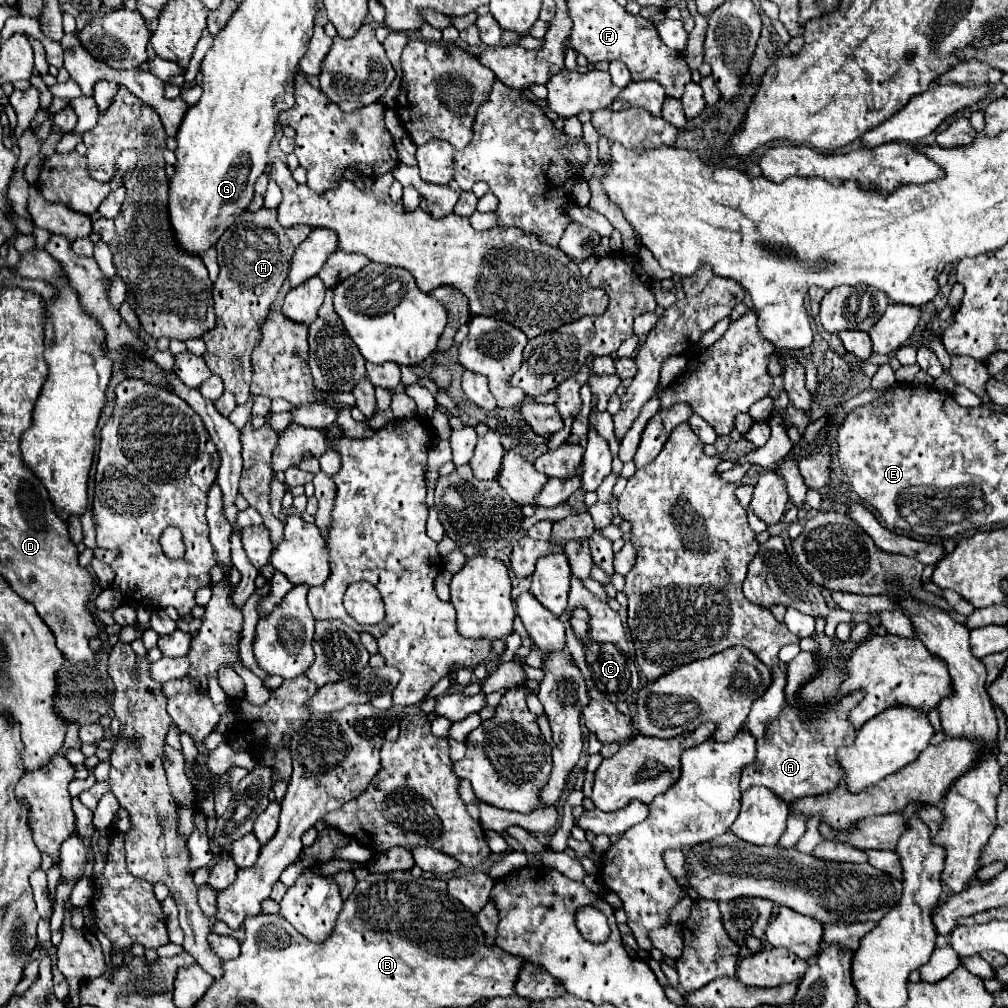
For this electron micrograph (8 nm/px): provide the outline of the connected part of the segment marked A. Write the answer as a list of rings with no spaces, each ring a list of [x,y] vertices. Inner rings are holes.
[[[852,692],[844,696],[818,720],[804,720],[796,708],[784,704],[780,718],[768,724],[764,738],[760,738],[756,744],[756,762],[743,768],[740,789],[746,791],[754,784],[766,786],[786,804],[804,796],[818,796],[834,790],[844,778],[844,768],[838,762],[838,750],[852,746],[856,740],[856,730],[848,722],[848,712],[862,700],[862,696],[864,692]]]

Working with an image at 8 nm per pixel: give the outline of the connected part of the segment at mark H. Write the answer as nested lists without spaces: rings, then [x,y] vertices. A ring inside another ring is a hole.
[[[260,208],[256,212],[242,212],[234,224],[216,242],[220,276],[214,284],[216,326],[208,330],[202,340],[206,344],[204,360],[212,374],[220,374],[224,388],[236,396],[238,404],[250,398],[252,382],[252,352],[262,340],[260,326],[270,312],[270,306],[286,282],[292,252],[308,238],[312,228],[292,226],[282,228],[276,220],[276,210]],[[232,356],[240,356],[240,366],[232,364]]]

